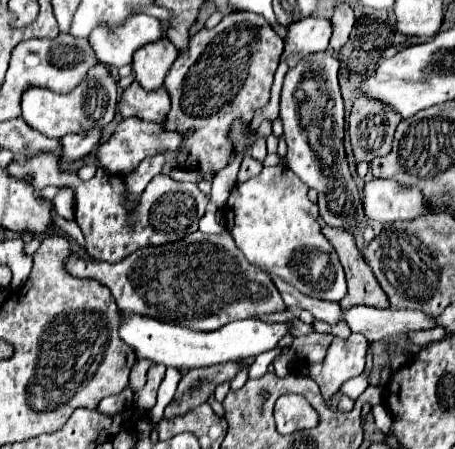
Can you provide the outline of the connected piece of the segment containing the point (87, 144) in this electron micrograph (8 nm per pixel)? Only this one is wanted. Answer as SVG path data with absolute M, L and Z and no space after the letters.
M92 129L88 133L76 133L76 135L64 135L62 141L62 159L72 163L72 161L80 161L84 159L100 141L102 137L102 129Z

